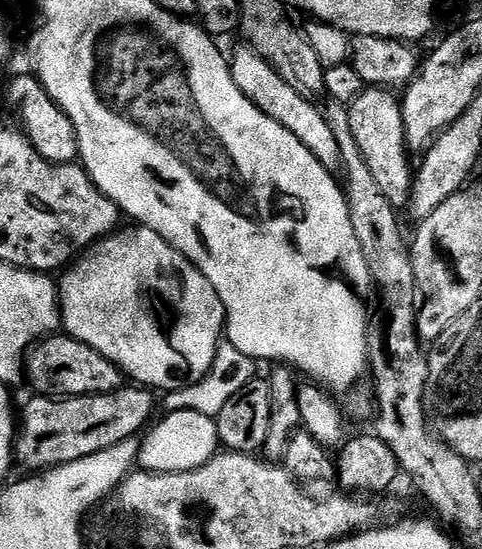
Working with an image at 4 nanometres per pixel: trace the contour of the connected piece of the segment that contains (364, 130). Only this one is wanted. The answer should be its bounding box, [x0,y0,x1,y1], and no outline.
[347,86,417,210]

